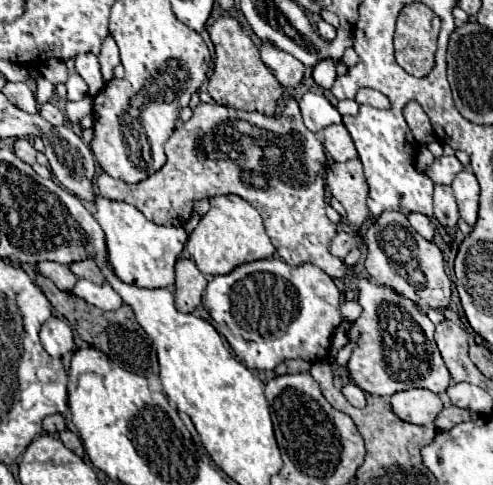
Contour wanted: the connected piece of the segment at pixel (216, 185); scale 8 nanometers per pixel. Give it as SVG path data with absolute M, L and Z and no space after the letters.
M294 96L288 98L286 108L290 108L288 114L264 116L258 112L242 112L230 106L198 104L194 110L194 116L182 126L178 126L174 134L168 138L164 146L168 160L158 172L150 174L146 180L138 184L128 184L102 172L96 178L96 186L100 194L106 196L108 200L128 202L136 206L148 220L160 226L184 226L192 214L194 200L212 198L220 194L236 194L246 202L250 202L260 212L266 232L270 236L270 242L286 264L290 266L314 264L330 278L344 278L346 274L344 262L340 258L334 258L328 252L330 240L336 236L336 224L332 224L326 216L324 180L326 180L328 160L326 160L324 146L316 138L316 134L304 126L302 114Z

